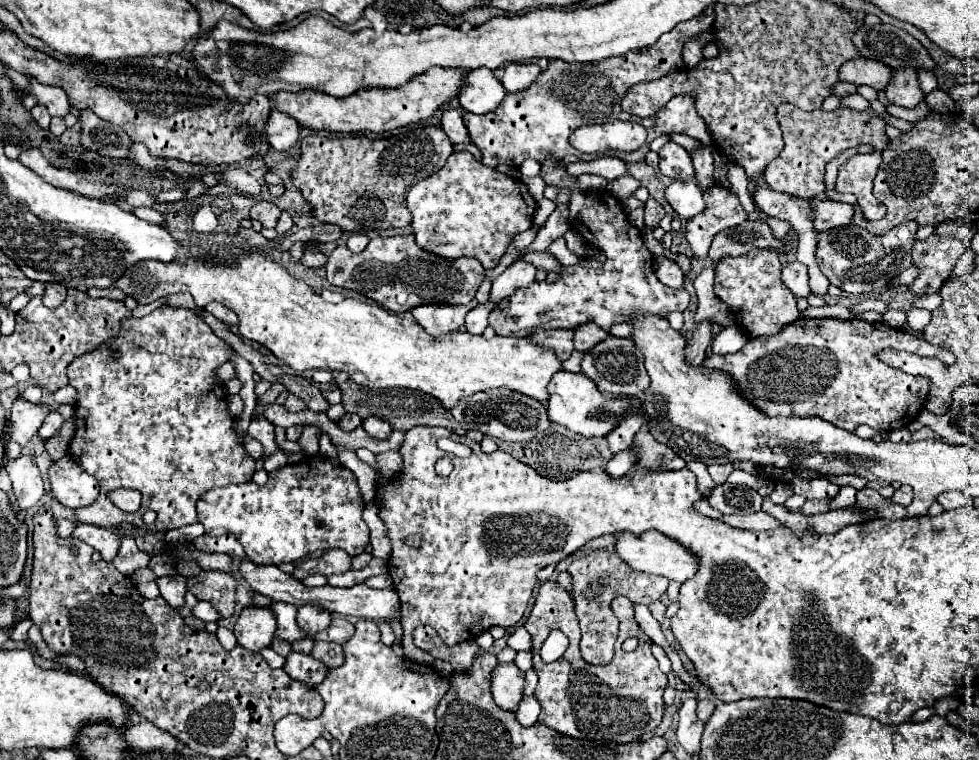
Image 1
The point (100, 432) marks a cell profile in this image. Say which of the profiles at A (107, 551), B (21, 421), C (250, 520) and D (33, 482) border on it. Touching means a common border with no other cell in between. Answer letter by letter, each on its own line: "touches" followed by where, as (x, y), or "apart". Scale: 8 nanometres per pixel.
A: touches (94, 525)
B: apart
C: touches (215, 487)
D: apart

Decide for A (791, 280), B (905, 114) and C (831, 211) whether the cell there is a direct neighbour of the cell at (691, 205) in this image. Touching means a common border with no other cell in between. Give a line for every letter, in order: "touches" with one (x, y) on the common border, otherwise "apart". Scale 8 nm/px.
A: apart
B: apart
C: apart

